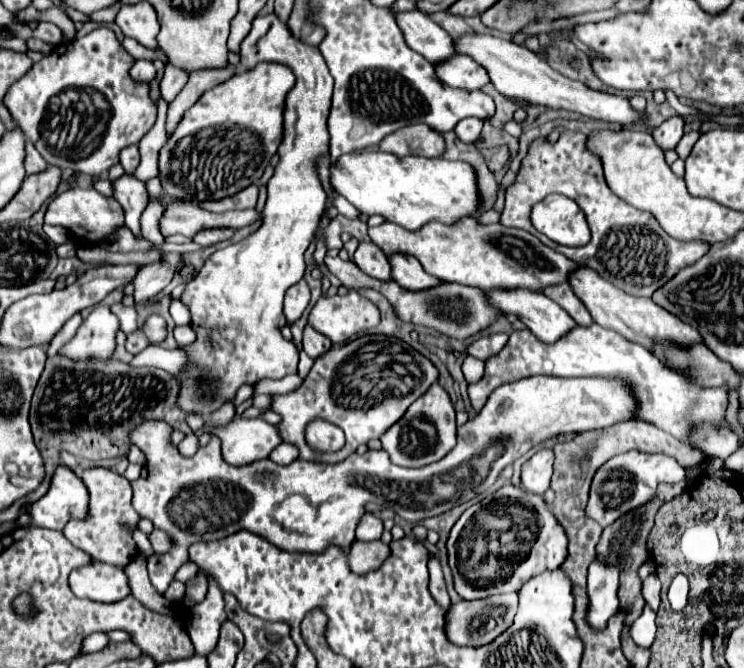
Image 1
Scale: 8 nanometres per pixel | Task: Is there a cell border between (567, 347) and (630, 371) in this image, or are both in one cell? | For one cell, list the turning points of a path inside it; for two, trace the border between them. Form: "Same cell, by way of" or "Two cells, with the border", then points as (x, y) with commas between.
Same cell, by way of (614, 364)

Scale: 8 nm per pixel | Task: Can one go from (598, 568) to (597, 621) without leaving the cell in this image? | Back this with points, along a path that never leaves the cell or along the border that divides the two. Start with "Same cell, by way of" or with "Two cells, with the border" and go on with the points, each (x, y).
Same cell, by way of (592, 593)

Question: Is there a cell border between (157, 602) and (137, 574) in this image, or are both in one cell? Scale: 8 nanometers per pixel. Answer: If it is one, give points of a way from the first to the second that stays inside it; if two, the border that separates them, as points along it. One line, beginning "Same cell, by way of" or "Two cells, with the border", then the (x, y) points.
Same cell, by way of (142, 590)

